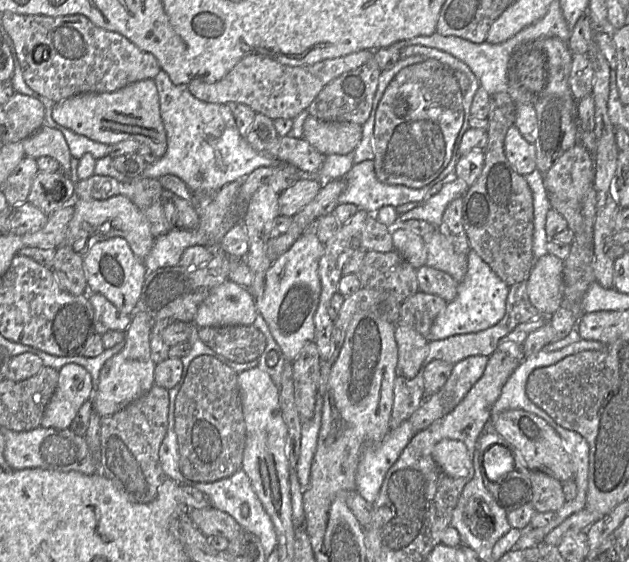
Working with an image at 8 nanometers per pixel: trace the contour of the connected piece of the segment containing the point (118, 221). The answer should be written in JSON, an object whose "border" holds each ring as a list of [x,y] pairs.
{"border":[[[116,195],[105,200],[89,201],[74,199],[71,204],[74,206],[74,214],[68,224],[62,245],[67,245],[75,253],[85,256],[96,242],[112,237],[122,237],[128,242],[137,258],[145,260],[155,237],[150,231],[150,225],[144,213],[128,197]]]}

